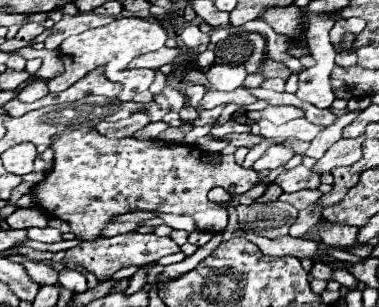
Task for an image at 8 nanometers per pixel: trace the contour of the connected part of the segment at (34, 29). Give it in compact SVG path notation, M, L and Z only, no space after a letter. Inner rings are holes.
M29 22L29 24L23 24L21 26L21 30L17 32L17 40L23 40L23 42L31 42L31 40L35 40L39 34L43 34L45 32L45 28L41 26L41 24L37 24L37 22Z

